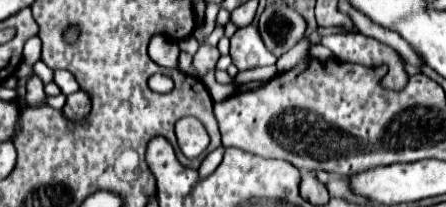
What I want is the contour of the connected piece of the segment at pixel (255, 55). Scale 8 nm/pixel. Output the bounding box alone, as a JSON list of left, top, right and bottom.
[229,25,277,71]

